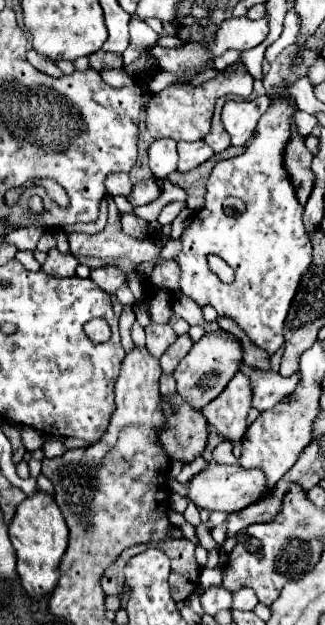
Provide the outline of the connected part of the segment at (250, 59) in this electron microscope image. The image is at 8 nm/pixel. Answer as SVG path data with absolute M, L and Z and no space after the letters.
M265 39L265 41L259 43L255 49L249 49L249 51L243 51L243 53L241 53L241 61L247 65L249 73L251 73L253 79L257 79L257 81L263 81L261 63L263 63L263 57L265 57L265 49L267 49L269 45L271 45L271 43Z

